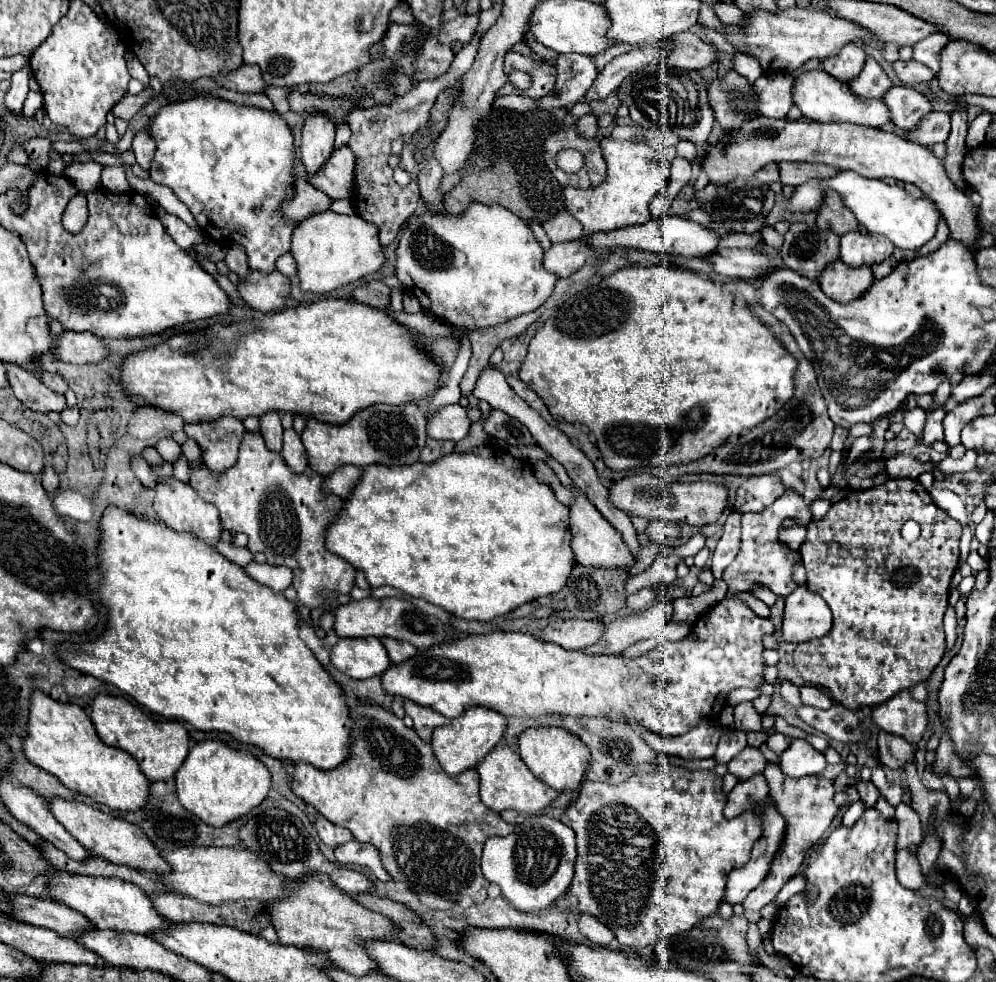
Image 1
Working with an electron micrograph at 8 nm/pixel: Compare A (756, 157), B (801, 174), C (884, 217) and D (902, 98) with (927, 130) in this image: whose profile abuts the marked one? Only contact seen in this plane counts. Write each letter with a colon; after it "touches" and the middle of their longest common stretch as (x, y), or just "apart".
A: touches (915, 141)
B: apart
C: apart
D: touches (920, 124)

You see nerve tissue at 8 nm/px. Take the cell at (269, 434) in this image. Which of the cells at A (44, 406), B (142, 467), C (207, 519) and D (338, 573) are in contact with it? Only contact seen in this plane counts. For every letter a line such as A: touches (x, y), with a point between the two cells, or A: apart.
A: apart
B: apart
C: apart
D: touches (266, 444)

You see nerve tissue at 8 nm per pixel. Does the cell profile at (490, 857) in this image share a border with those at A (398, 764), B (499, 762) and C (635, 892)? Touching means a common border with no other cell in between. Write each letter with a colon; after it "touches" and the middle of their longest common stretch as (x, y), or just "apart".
A: touches (483, 847)
B: touches (536, 814)
C: touches (575, 849)

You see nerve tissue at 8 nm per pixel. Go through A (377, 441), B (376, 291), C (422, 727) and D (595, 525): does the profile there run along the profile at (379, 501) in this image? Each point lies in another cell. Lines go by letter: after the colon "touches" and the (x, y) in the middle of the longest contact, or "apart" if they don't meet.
A: touches (391, 466)
B: apart
C: apart
D: touches (571, 536)

